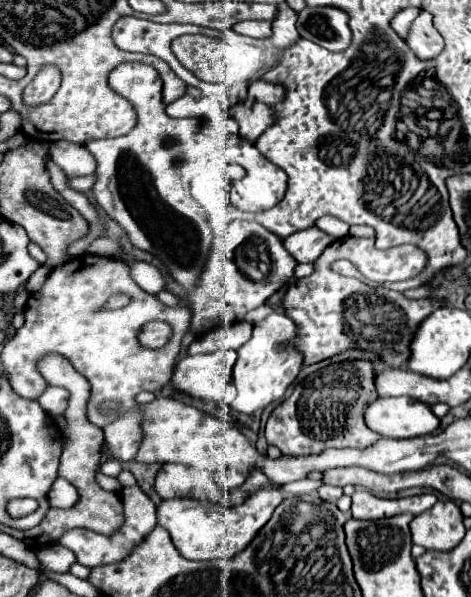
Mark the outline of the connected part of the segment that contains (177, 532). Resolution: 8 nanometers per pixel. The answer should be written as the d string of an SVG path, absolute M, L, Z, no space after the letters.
M265 491L251 495L239 507L221 507L215 503L201 503L195 499L171 499L157 507L157 523L169 531L177 551L191 561L231 559L241 553L259 533L259 529L271 519L277 505L284 500L281 491Z

